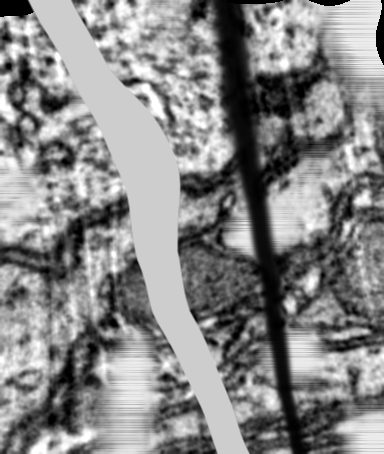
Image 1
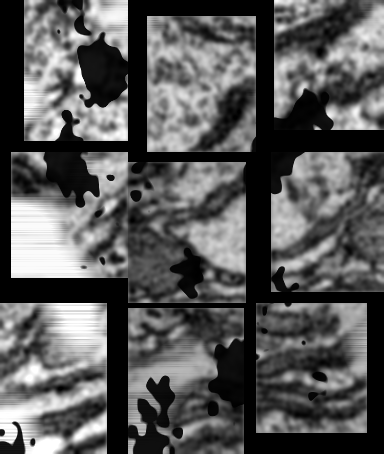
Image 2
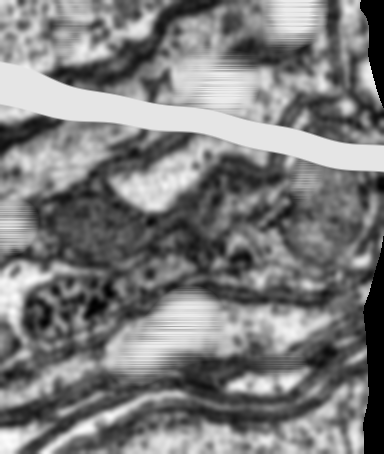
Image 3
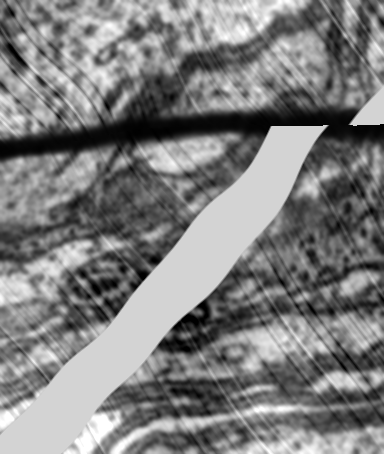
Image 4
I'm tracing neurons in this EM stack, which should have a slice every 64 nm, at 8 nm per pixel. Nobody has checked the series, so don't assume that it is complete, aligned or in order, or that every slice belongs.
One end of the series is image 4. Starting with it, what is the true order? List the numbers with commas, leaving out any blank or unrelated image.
4, 3, 1, 2

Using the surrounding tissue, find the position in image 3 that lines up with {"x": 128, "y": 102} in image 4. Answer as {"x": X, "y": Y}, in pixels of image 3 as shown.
{"x": 105, "y": 34}

